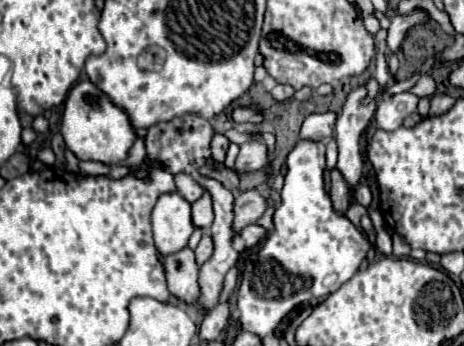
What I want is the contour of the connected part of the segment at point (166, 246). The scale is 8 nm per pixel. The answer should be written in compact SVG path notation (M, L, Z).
M179 193L161 195L153 207L153 237L161 257L181 251L193 233L191 203Z

